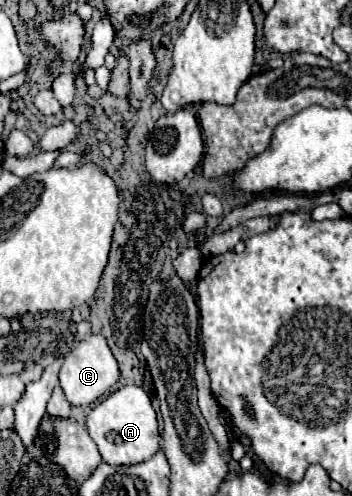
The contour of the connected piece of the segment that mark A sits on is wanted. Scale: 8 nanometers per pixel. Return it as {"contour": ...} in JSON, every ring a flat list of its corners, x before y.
{"contour":[[124,385,122,389,114,391,108,399,98,403,98,407,90,411,86,419,86,427,90,437,98,445,102,459,114,467,148,461,154,453,160,451,156,411,150,403,148,393,138,385]]}

